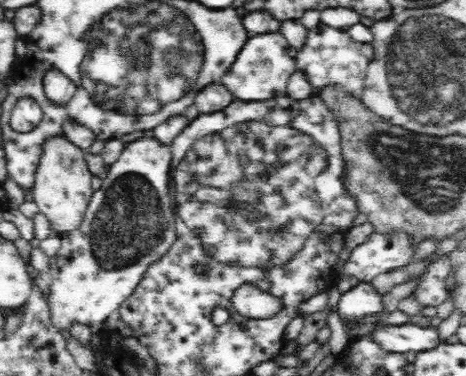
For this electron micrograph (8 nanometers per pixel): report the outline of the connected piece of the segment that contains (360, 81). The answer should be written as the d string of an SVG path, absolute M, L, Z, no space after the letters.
M319 22L308 29L305 43L298 48L296 55L296 71L300 71L310 83L310 87L319 91L325 87L337 87L351 97L360 99L365 89L369 59L360 49L347 30L338 30L333 26Z

